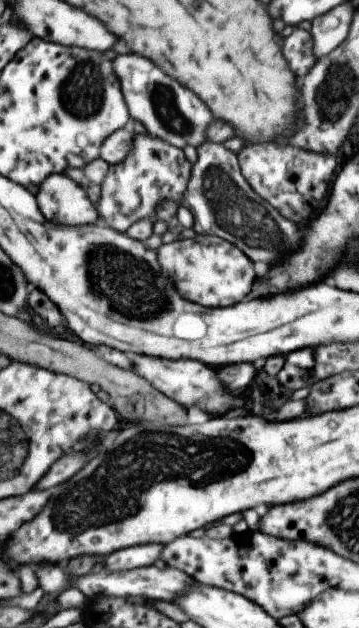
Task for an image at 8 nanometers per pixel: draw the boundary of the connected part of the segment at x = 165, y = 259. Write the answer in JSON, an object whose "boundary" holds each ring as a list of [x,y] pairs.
{"boundary":[[[203,235],[189,239],[174,240],[161,244],[157,250],[157,264],[161,266],[161,274],[173,280],[177,294],[183,300],[207,306],[207,308],[227,307],[245,298],[245,294],[251,290],[255,272],[253,263],[249,258],[226,240],[217,235]]]}

